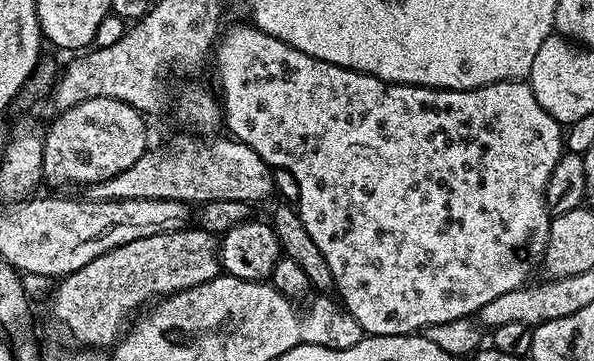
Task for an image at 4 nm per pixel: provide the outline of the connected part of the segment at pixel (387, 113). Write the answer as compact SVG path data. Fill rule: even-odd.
M253 25L228 29L226 27L217 40L216 50L212 55L212 63L213 61L218 66L218 87L222 90L222 95L220 94L220 115L224 123L226 119L226 127L230 130L227 132L233 138L239 139L244 145L254 149L256 153L260 153L260 157L271 169L287 171L292 173L292 177L296 177L296 185L298 186L296 214L298 219L304 225L304 229L308 229L308 237L312 237L312 241L316 241L316 246L320 248L320 254L324 256L324 261L328 261L328 269L332 273L332 284L336 291L338 287L336 295L344 310L352 313L352 317L356 317L356 321L360 321L366 335L412 335L430 326L440 326L442 323L473 316L484 305L488 305L488 301L496 301L496 297L500 297L500 293L508 293L517 287L527 286L528 280L531 278L529 275L533 273L534 266L537 263L539 266L543 262L552 218L551 208L546 205L546 186L556 169L556 161L564 153L564 127L563 124L556 122L547 113L544 105L540 105L540 101L536 101L536 93L532 93L529 82L509 79L499 83L489 83L483 87L471 86L469 91L445 91L439 87L413 87L407 83L386 83L374 75L353 71L340 65L332 65L328 61L320 61L316 57L308 57L308 53L300 53L300 49L296 49L293 43L280 41Z

